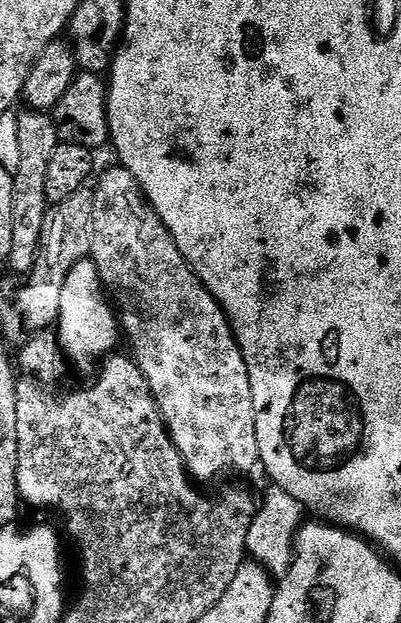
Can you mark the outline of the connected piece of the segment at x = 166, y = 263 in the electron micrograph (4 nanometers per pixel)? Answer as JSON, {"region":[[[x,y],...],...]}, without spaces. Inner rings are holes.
{"region":[[[115,164],[112,170],[107,170],[103,175],[101,174],[98,175],[98,178],[100,177],[99,187],[93,190],[95,200],[93,232],[95,235],[93,236],[89,258],[95,263],[104,287],[121,315],[121,330],[125,335],[125,342],[131,345],[130,357],[134,358],[135,363],[138,364],[141,372],[147,378],[147,383],[153,392],[156,404],[159,406],[163,422],[167,426],[167,432],[170,434],[177,452],[183,457],[183,465],[187,467],[187,473],[191,475],[192,479],[196,483],[203,484],[202,482],[211,482],[214,478],[223,478],[226,474],[247,474],[254,466],[260,465],[257,416],[253,408],[253,388],[249,384],[249,368],[245,364],[245,356],[237,344],[234,332],[231,330],[231,324],[224,316],[219,302],[208,292],[200,278],[195,275],[194,270],[185,260],[185,256],[181,256],[181,248],[177,248],[169,228],[165,228],[161,216],[157,216],[157,212],[147,201],[137,179],[122,164]]]}

